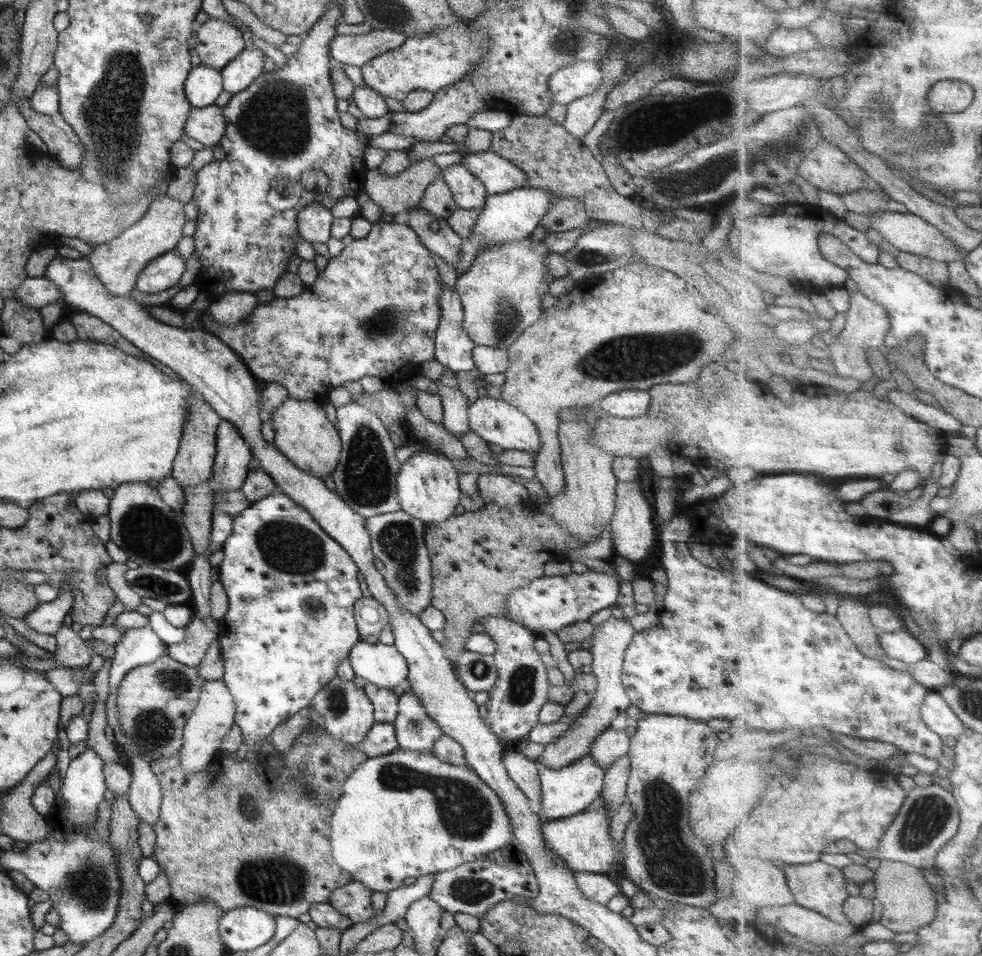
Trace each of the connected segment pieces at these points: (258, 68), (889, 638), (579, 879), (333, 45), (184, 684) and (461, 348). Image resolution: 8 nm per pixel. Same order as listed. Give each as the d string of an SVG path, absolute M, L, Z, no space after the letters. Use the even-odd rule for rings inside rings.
M255 45L251 50L244 48L228 66L224 66L220 71L224 90L232 95L246 90L254 79L263 73L265 58L266 54Z
M906 628L898 632L881 633L880 640L890 657L907 664L916 664L928 658L929 647Z
M590 872L575 873L576 884L582 894L598 904L610 902L614 896L620 894L620 886L610 874L596 874Z
M374 29L363 34L338 35L330 42L328 50L333 62L361 67L370 59L398 48L406 39L402 32Z
M165 653L153 663L134 667L118 688L116 707L120 730L135 745L136 752L149 764L174 757L183 744L183 731L199 703L207 680L198 675L197 667L176 662Z
M445 283L441 284L440 299L440 322L436 330L435 360L452 370L454 373L477 370L476 363L472 358L473 349L477 346L468 337L464 329L464 309L460 295L456 289Z

